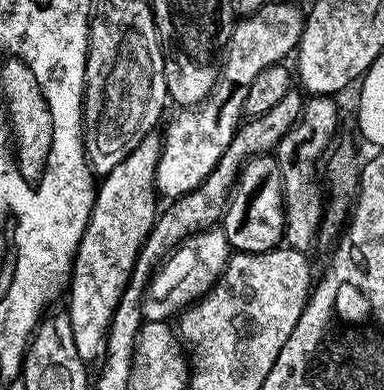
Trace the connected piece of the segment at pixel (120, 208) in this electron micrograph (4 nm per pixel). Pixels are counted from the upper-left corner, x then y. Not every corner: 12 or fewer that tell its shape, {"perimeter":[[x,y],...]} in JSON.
{"perimeter":[[152,133],[104,175],[68,283],[82,361],[159,213]]}

